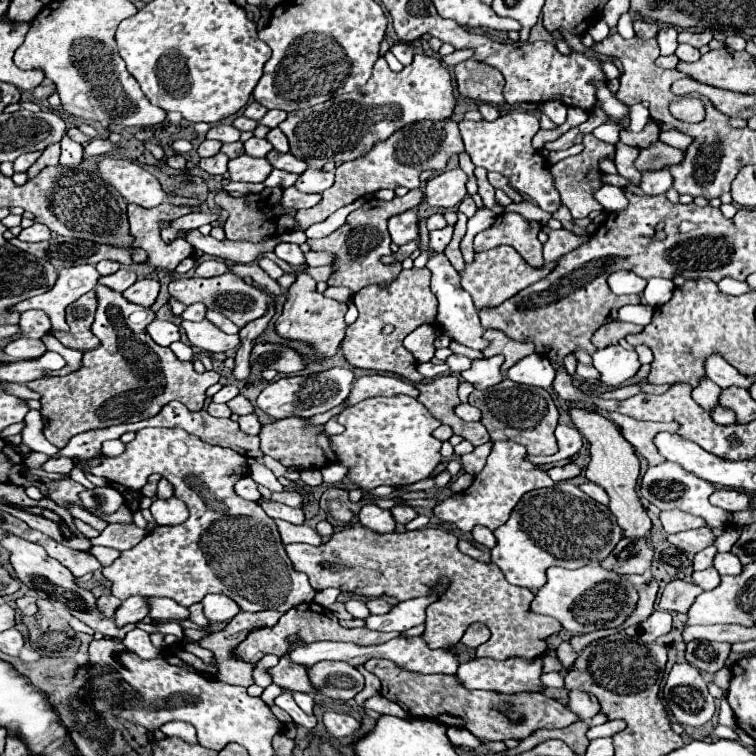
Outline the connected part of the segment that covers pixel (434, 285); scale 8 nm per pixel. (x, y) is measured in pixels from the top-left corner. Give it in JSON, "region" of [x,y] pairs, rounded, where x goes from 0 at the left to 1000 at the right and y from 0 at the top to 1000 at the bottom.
{"region":[[[554,288],[552,302],[554,302],[554,331],[567,336],[565,354],[570,357],[570,386],[578,394],[578,429],[581,429],[581,434],[597,450],[602,450],[602,452],[607,452],[612,458],[628,460],[628,463],[639,463],[644,458],[644,452],[636,447],[639,444],[639,431],[634,426],[631,410],[628,410],[628,405],[623,399],[623,392],[607,378],[604,357],[597,352],[597,347],[594,347],[587,335],[577,335],[570,331],[570,325],[567,325],[567,304],[562,299],[562,288]]]}

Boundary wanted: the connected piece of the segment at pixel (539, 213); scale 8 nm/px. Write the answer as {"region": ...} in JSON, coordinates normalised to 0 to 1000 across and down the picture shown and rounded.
{"region":[[[694,265],[687,270],[676,269],[673,272],[667,275],[667,282],[671,280],[684,280],[694,290],[700,292],[710,292],[717,298],[724,296],[730,287],[729,282],[716,278],[713,272],[698,265]]]}

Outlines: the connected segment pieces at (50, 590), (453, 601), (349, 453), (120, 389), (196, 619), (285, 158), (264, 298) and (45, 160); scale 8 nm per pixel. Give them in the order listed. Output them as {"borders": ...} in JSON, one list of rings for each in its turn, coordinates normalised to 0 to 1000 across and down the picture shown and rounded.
{"borders":[[[[7,706],[7,712],[1,714],[1,722],[7,728],[12,728],[12,733],[15,733],[12,741],[15,741],[15,749],[20,754],[20,765],[28,772],[33,772],[38,780],[44,780],[52,791],[67,796],[73,804],[86,804],[94,815],[104,817],[115,828],[126,831],[126,836],[131,836],[136,841],[144,841],[144,844],[165,844],[165,839],[179,831],[176,825],[155,831],[147,817],[134,817],[131,810],[128,810],[128,804],[126,804],[126,788],[115,778],[104,775],[99,770],[99,765],[94,762],[94,757],[86,749],[81,749],[73,738],[62,735],[62,730],[60,730],[57,722],[36,717],[36,714],[30,714],[30,712],[20,709],[20,706]]],[[[462,696],[443,704],[438,714],[425,722],[380,720],[377,728],[390,754],[403,757],[417,780],[440,775],[472,788],[515,788],[533,796],[557,791],[560,786],[567,788],[575,772],[591,765],[591,780],[565,804],[567,817],[562,820],[557,844],[570,860],[597,860],[623,825],[636,823],[649,833],[649,844],[634,854],[631,870],[708,873],[724,860],[721,844],[742,833],[739,823],[729,815],[705,817],[700,810],[700,796],[705,791],[702,780],[673,772],[655,746],[639,746],[610,733],[604,712],[583,698],[565,696],[549,704],[499,709],[483,696]]],[[[496,524],[496,526],[483,526],[480,532],[454,542],[448,548],[448,558],[456,563],[456,571],[451,577],[438,577],[435,587],[438,595],[443,598],[443,606],[451,616],[459,619],[459,632],[475,643],[478,648],[491,648],[499,643],[530,643],[530,640],[544,640],[562,635],[573,627],[573,622],[581,616],[586,608],[581,601],[583,585],[575,582],[573,569],[583,563],[581,556],[570,553],[562,537],[557,537],[549,526],[544,524]]],[[[128,378],[126,386],[131,407],[123,442],[134,455],[110,468],[104,489],[89,497],[49,500],[33,508],[54,521],[57,574],[75,593],[83,593],[97,574],[194,556],[226,529],[237,529],[255,545],[266,542],[271,516],[290,503],[287,492],[261,495],[253,479],[242,479],[224,460],[200,452],[192,434],[205,423],[202,413],[168,399],[157,386],[142,378]]],[[[258,799],[258,802],[250,804],[250,820],[253,820],[255,825],[266,828],[266,831],[274,831],[274,828],[276,828],[274,817],[269,815],[269,802],[266,802],[266,799]]],[[[358,198],[356,204],[353,204],[353,212],[356,212],[356,217],[361,220],[361,222],[366,222],[366,225],[377,225],[377,228],[388,228],[388,230],[401,230],[403,228],[403,222],[406,222],[406,217],[401,214],[401,212],[393,212],[388,204],[372,204],[372,201],[364,201],[364,198]]],[[[292,362],[292,365],[282,365],[282,368],[237,368],[237,370],[226,370],[224,373],[224,389],[226,394],[231,394],[234,399],[253,405],[258,399],[266,399],[274,405],[274,410],[284,410],[292,413],[295,418],[300,418],[311,431],[324,431],[340,421],[345,421],[353,407],[361,402],[361,394],[351,386],[343,384],[337,378],[324,376],[324,370],[311,368],[311,362]]],[[[73,190],[73,193],[65,193],[57,204],[54,204],[54,209],[36,225],[36,233],[41,235],[41,233],[49,233],[60,220],[75,220],[78,217],[78,190]]]]}

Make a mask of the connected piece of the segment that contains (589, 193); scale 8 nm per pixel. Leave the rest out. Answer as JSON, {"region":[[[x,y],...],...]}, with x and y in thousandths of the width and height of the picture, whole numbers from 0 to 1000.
{"region":[[[774,177],[771,180],[771,201],[763,204],[763,206],[755,206],[750,212],[742,212],[737,217],[729,220],[729,233],[731,233],[731,246],[737,249],[737,254],[742,257],[742,267],[753,275],[755,286],[758,288],[776,288],[779,283],[784,280],[792,280],[795,278],[795,270],[787,267],[784,262],[784,254],[790,249],[795,249],[795,225],[792,225],[792,209],[798,206],[811,206],[813,201],[813,193],[811,190],[800,190],[800,188],[792,188],[784,183],[784,177]]]}

